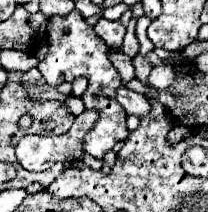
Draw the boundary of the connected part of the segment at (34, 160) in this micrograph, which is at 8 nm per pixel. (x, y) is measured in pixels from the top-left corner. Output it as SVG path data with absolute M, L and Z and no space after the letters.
M84 110L62 136L24 136L16 146L18 162L24 169L33 172L46 170L50 162L80 162L84 136L96 124L96 118L96 110Z

